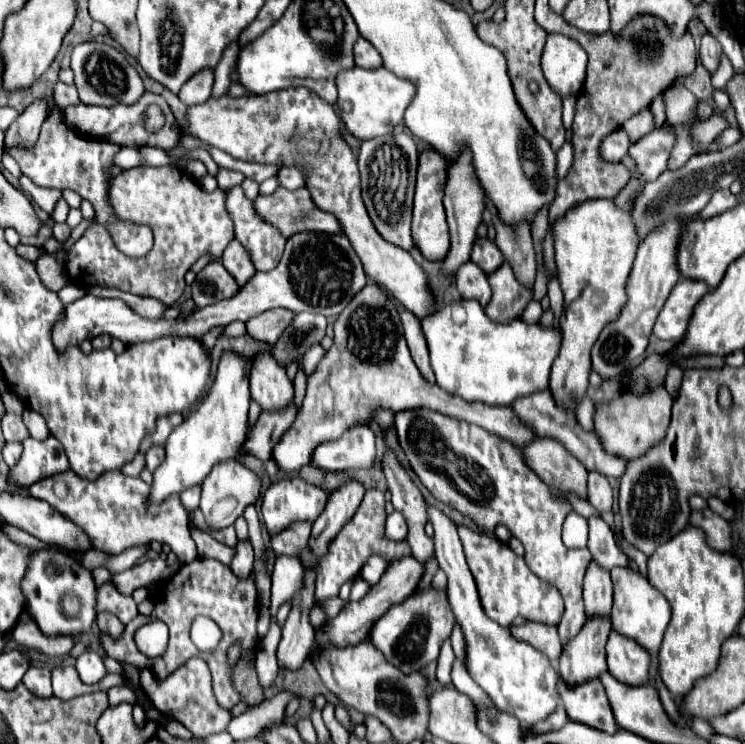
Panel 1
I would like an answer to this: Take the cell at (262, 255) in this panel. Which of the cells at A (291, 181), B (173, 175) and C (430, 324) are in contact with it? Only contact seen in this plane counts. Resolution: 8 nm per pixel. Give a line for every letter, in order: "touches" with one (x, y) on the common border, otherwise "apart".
A: apart
B: touches (229, 215)
C: apart

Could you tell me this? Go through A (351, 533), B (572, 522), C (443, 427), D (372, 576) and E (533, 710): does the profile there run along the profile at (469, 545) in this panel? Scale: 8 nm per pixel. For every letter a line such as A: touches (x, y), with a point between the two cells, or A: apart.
A: apart
B: apart
C: touches (549, 583)
D: apart
E: touches (475, 583)

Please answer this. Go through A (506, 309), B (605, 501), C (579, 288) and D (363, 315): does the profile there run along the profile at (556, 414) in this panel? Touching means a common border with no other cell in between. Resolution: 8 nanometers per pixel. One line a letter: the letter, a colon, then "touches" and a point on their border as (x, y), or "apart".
A: apart
B: touches (599, 473)
C: touches (557, 402)
D: touches (524, 421)

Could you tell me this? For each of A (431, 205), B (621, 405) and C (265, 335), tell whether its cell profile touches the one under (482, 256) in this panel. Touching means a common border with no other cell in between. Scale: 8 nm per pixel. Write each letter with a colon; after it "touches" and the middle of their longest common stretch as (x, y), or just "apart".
A: apart
B: apart
C: apart

